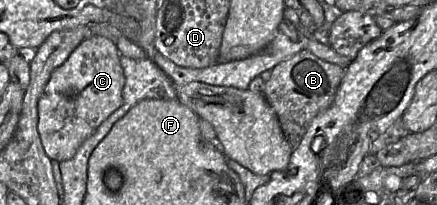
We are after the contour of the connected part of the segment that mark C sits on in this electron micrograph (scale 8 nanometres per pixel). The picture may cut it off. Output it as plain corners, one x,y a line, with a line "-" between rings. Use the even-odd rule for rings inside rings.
91,34
51,74
37,104
38,133
52,161
71,159
81,145
123,103
121,54
110,38

